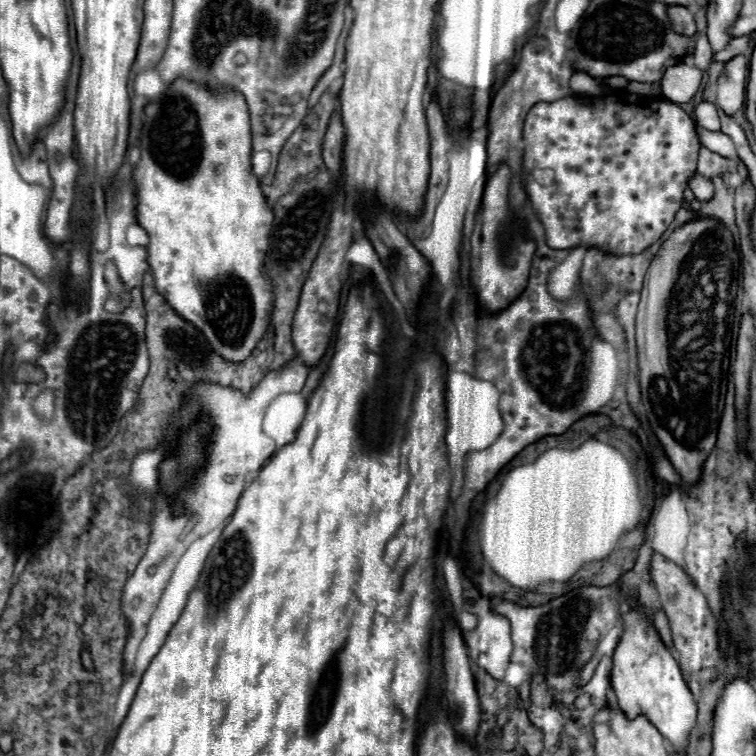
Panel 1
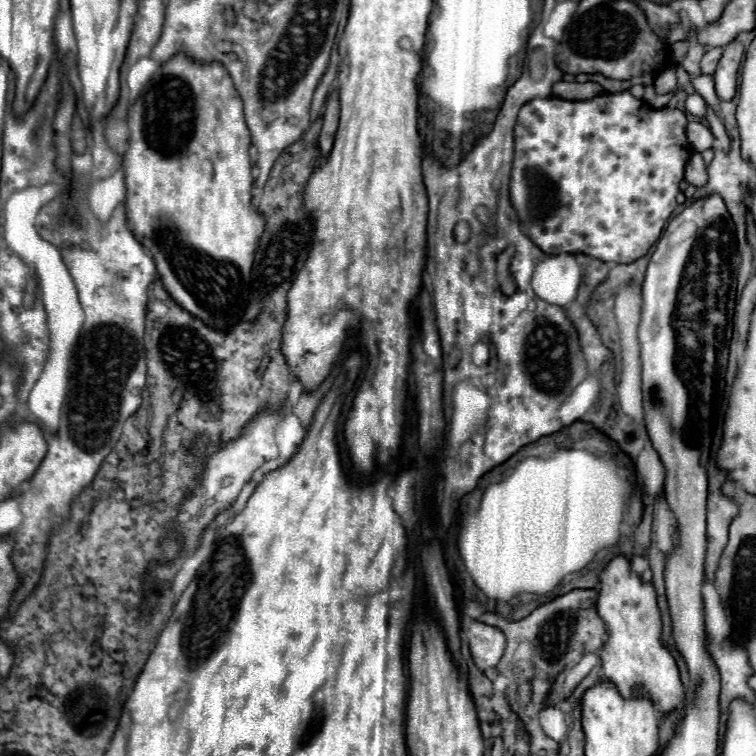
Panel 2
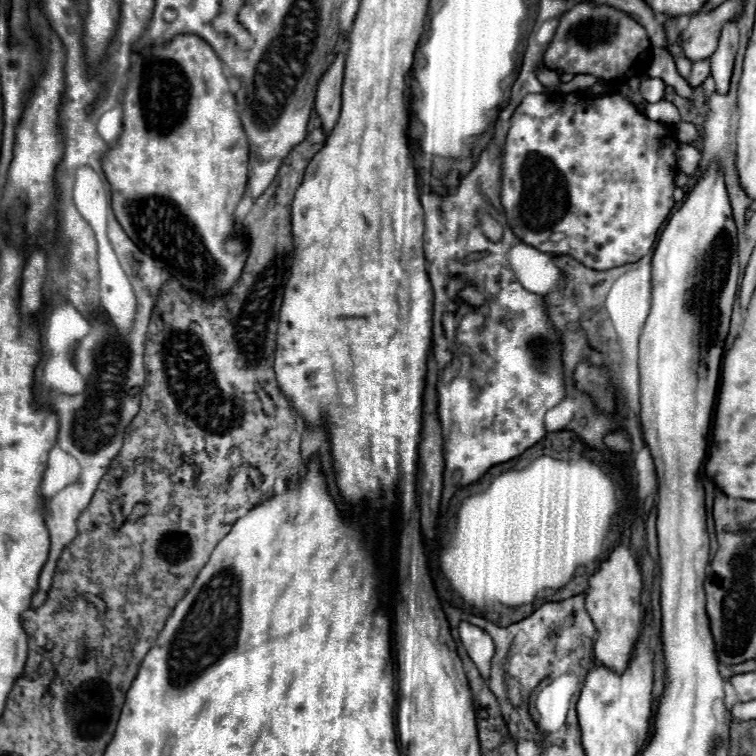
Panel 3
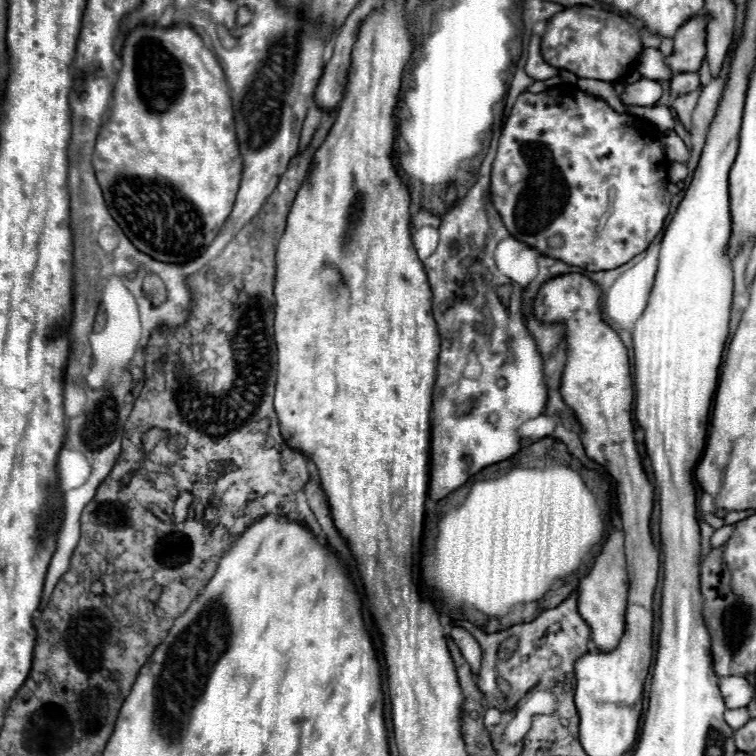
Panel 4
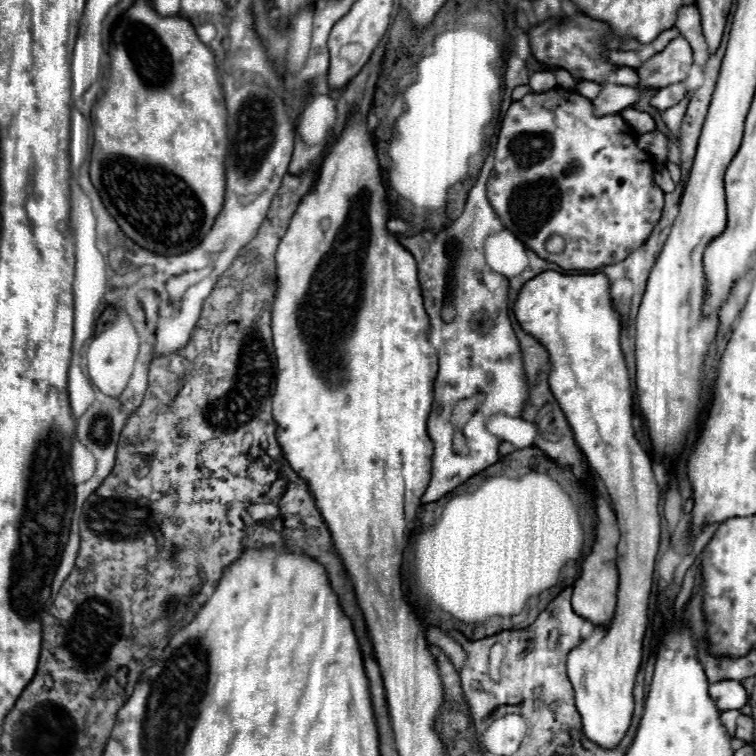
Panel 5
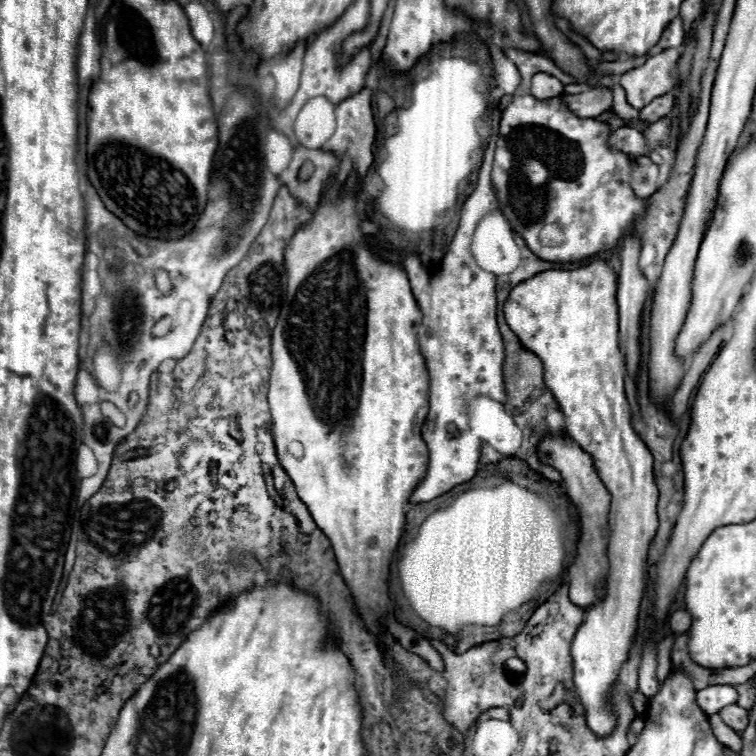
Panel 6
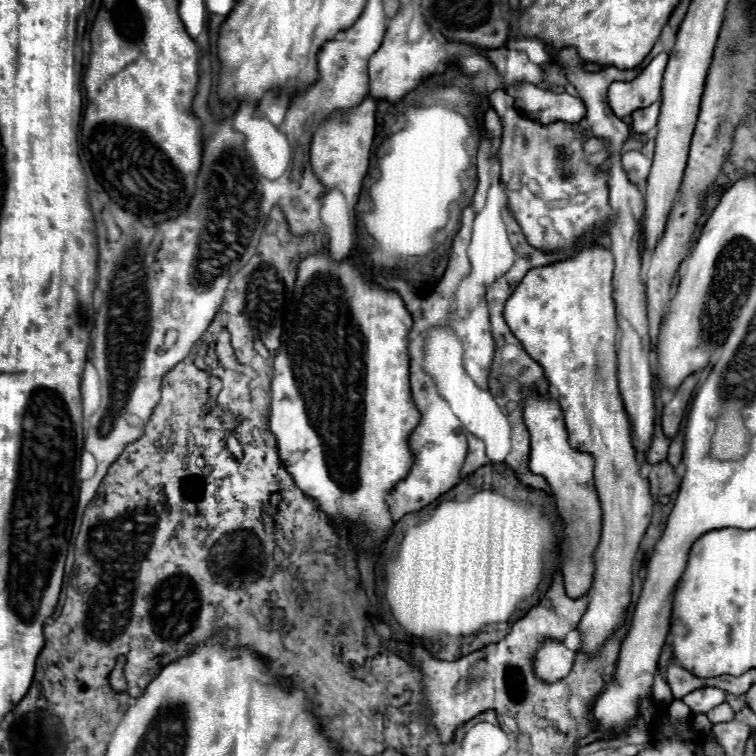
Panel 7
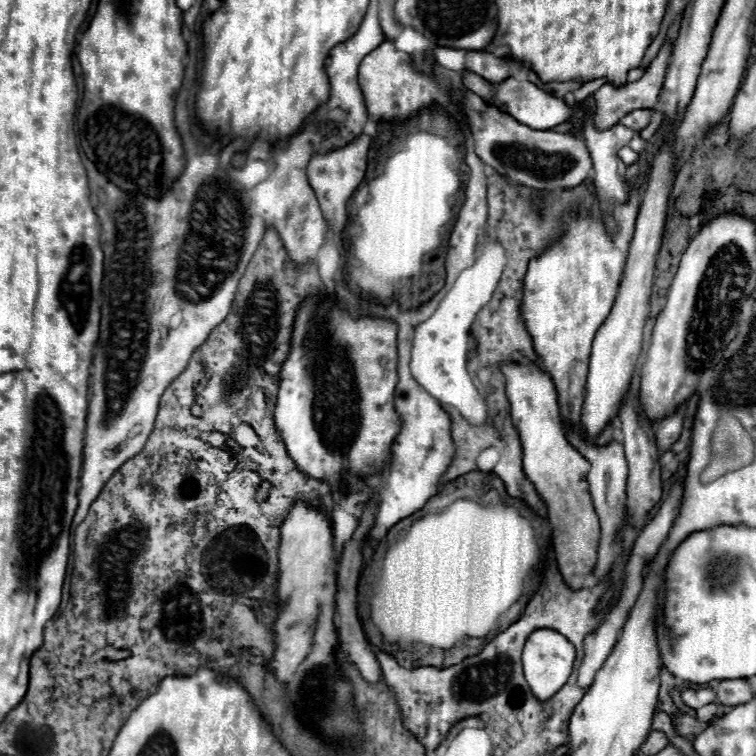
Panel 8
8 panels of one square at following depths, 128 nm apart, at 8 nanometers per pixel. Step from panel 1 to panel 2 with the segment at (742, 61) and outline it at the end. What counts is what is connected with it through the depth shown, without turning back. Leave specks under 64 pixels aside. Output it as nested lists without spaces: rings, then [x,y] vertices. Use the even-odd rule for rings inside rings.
[[[732,40],[730,44],[724,46],[722,58],[718,62],[718,68],[714,72],[716,80],[716,94],[722,100],[732,100],[736,94],[736,78],[738,78],[738,68],[742,60],[744,48],[738,40]]]

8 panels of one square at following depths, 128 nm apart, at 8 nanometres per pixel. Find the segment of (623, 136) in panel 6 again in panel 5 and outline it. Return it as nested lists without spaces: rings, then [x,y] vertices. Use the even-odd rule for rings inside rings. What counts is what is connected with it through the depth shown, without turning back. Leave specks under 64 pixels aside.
[[[656,130],[656,132],[650,132],[650,134],[638,134],[636,142],[638,142],[638,148],[642,148],[644,152],[648,152],[652,156],[652,160],[656,160],[656,162],[666,160],[670,140],[662,132]]]

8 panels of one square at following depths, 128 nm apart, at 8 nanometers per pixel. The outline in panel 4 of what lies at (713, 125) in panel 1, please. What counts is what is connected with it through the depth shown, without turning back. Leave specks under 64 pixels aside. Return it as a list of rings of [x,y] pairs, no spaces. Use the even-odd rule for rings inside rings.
[[[644,48],[636,58],[636,70],[648,80],[670,80],[672,72],[662,64],[664,56],[656,48]]]

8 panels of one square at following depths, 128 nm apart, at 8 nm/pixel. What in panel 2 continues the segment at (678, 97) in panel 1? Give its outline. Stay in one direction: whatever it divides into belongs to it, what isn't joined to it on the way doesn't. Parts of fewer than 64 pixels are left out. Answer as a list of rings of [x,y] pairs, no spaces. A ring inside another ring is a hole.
[[[666,70],[662,74],[656,76],[654,80],[654,90],[658,96],[668,94],[668,92],[678,92],[678,84],[676,84],[676,70]]]

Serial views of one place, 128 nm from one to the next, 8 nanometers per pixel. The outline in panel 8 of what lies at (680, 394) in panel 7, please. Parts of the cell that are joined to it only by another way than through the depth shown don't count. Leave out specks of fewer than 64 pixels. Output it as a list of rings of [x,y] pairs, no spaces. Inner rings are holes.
[[[686,404],[682,408],[678,408],[678,412],[666,420],[662,420],[656,428],[656,444],[658,444],[658,450],[664,454],[670,450],[670,446],[678,440],[680,432],[682,432],[682,416],[684,416],[684,410],[686,410]]]

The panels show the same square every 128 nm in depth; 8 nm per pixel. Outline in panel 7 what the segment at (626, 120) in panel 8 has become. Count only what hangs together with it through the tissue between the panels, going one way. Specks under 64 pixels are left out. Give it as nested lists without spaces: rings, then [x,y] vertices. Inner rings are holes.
[[[660,102],[648,106],[648,108],[638,108],[630,114],[632,118],[632,130],[638,134],[648,134],[652,128],[656,128],[658,122],[658,114],[660,114]]]

